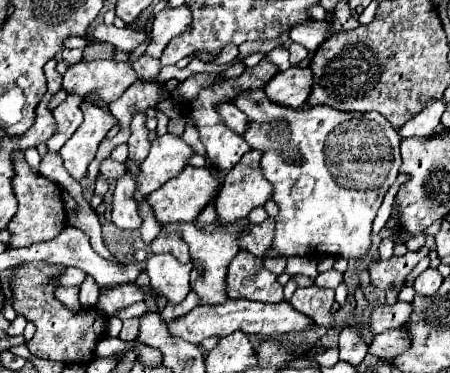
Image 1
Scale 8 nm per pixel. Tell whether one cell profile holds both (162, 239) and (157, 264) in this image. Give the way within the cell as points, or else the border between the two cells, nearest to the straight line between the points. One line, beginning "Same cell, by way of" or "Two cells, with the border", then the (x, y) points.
Two cells, with the border (153, 254), (173, 255), (174, 257), (176, 257), (178, 261), (180, 261), (181, 264), (188, 264), (189, 262), (191, 262)

